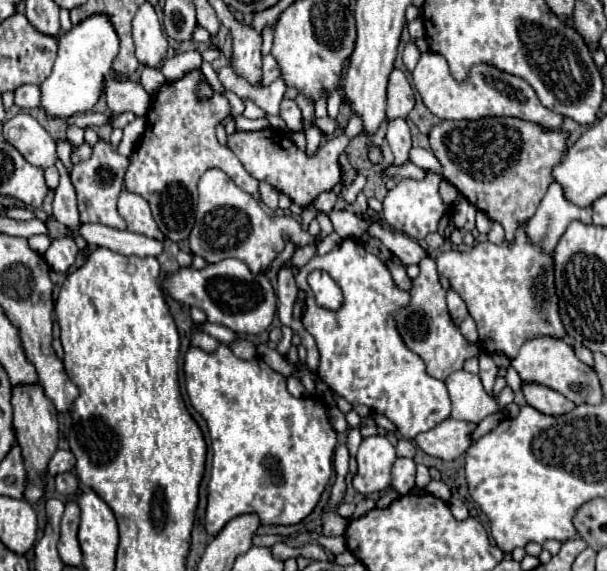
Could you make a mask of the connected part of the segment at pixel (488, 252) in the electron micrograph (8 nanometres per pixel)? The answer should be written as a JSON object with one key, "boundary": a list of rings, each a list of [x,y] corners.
{"boundary":[[[372,223],[368,227],[368,233],[378,237],[390,249],[390,253],[400,259],[400,263],[404,267],[418,265],[424,257],[432,257],[436,261],[438,273],[444,275],[450,281],[450,287],[466,301],[468,313],[476,323],[480,343],[506,343],[504,355],[508,359],[514,359],[518,355],[518,349],[524,341],[530,341],[530,339],[536,339],[536,337],[554,337],[554,339],[566,337],[562,319],[558,315],[558,297],[556,297],[556,287],[554,287],[552,253],[544,253],[540,247],[536,247],[534,243],[528,241],[524,223],[516,229],[516,237],[514,237],[512,243],[506,241],[506,239],[502,241],[502,245],[494,245],[490,241],[484,241],[484,243],[476,243],[476,247],[472,247],[470,251],[444,251],[444,253],[438,253],[438,255],[428,253],[418,241],[406,237],[404,233],[384,229],[382,225],[376,225],[376,223]]]}

